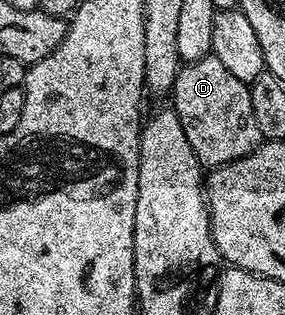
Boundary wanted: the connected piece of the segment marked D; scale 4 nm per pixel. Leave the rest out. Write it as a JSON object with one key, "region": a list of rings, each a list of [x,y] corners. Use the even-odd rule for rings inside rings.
{"region":[[[213,56],[180,65],[175,78],[174,98],[175,115],[181,120],[181,128],[185,128],[189,144],[193,144],[199,165],[204,168],[241,160],[264,141],[253,114],[250,85],[237,80],[237,76],[231,75],[221,65],[221,60]]]}

